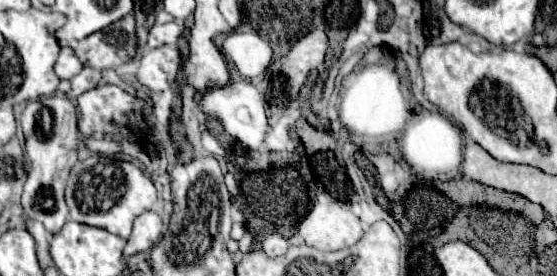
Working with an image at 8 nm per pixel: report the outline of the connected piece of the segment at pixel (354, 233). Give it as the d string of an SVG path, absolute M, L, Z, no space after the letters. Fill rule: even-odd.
M327 192L317 196L317 204L299 224L303 240L323 252L343 250L363 236L361 220L351 212L347 202L331 198Z

